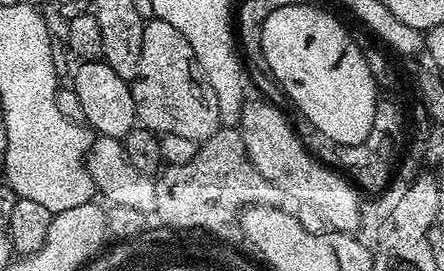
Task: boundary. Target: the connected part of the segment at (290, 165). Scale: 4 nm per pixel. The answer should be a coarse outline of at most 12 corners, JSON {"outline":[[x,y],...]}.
{"outline":[[274,105],[240,115],[246,154],[331,231],[357,233],[361,193],[308,153]]}

